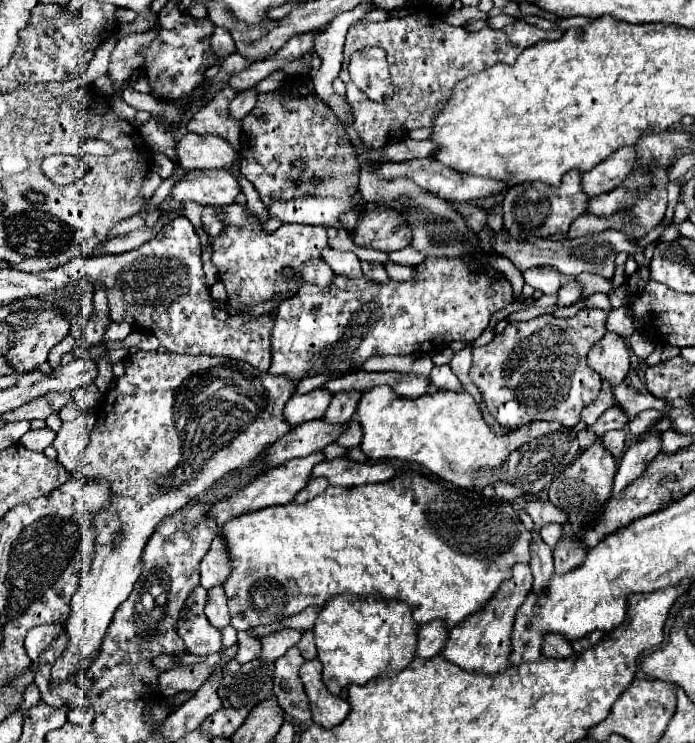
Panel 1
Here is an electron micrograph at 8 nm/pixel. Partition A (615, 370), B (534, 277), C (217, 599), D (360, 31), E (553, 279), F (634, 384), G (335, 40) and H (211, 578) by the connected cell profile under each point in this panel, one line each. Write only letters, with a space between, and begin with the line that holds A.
A
B E
C
D
F
G
H

